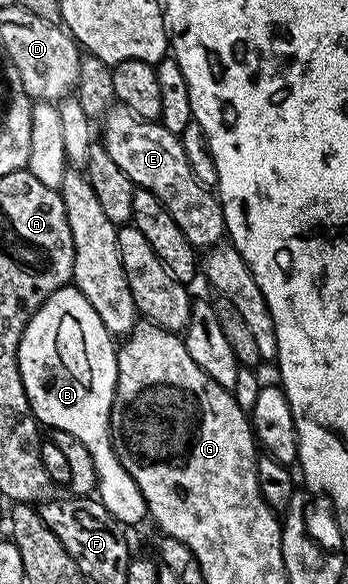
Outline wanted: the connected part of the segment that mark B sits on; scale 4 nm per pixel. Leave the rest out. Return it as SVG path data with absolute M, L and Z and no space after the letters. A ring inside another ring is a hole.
M65 284L32 313L32 319L26 324L16 349L16 363L24 385L24 397L28 399L33 418L41 427L48 426L49 431L68 432L75 440L82 442L86 452L94 456L96 490L100 503L121 527L129 528L128 526L138 525L143 518L147 519L149 512L142 492L138 492L138 484L134 484L130 472L126 472L126 468L118 460L116 449L112 447L110 416L118 380L117 349L114 335L106 328L106 324L102 324L90 300L86 300L86 296L82 296L82 292L74 284Z

